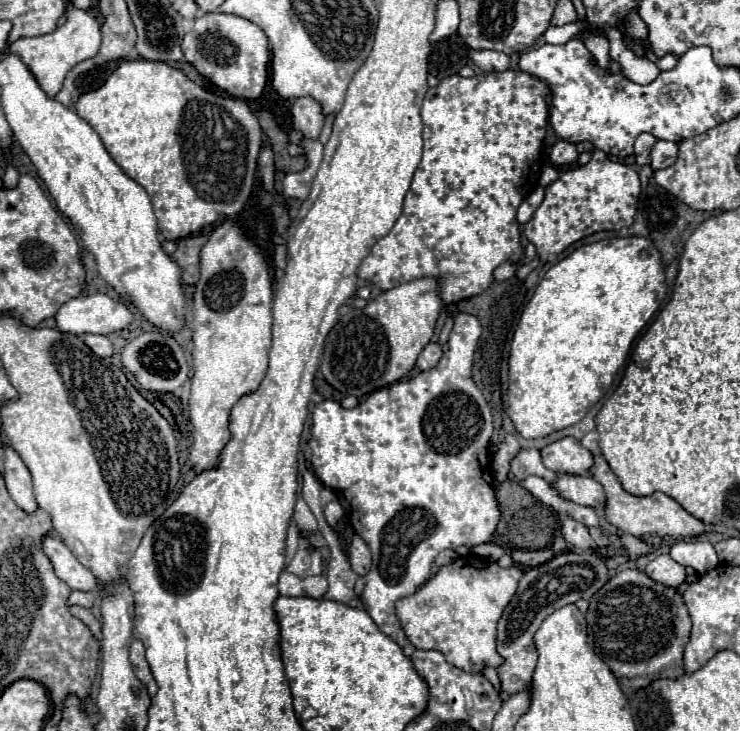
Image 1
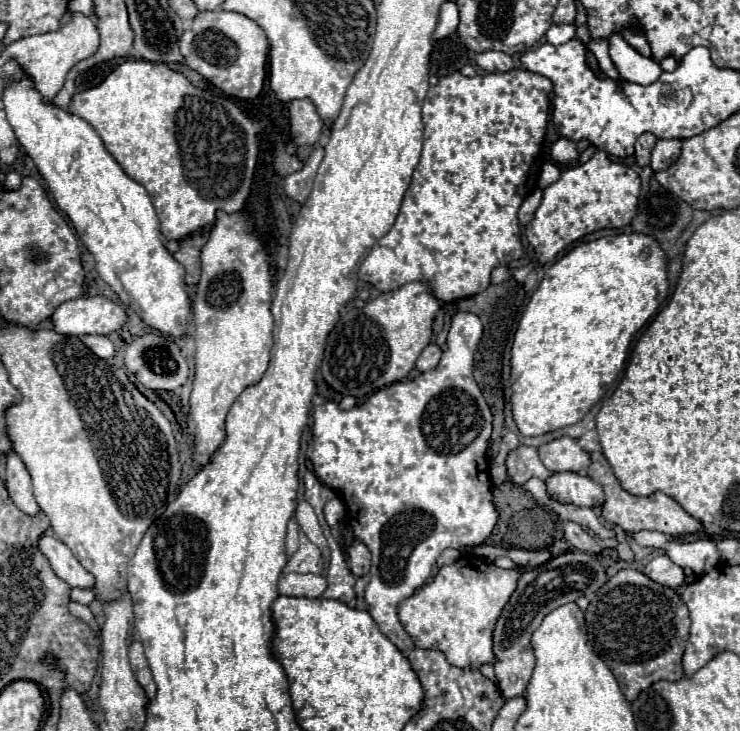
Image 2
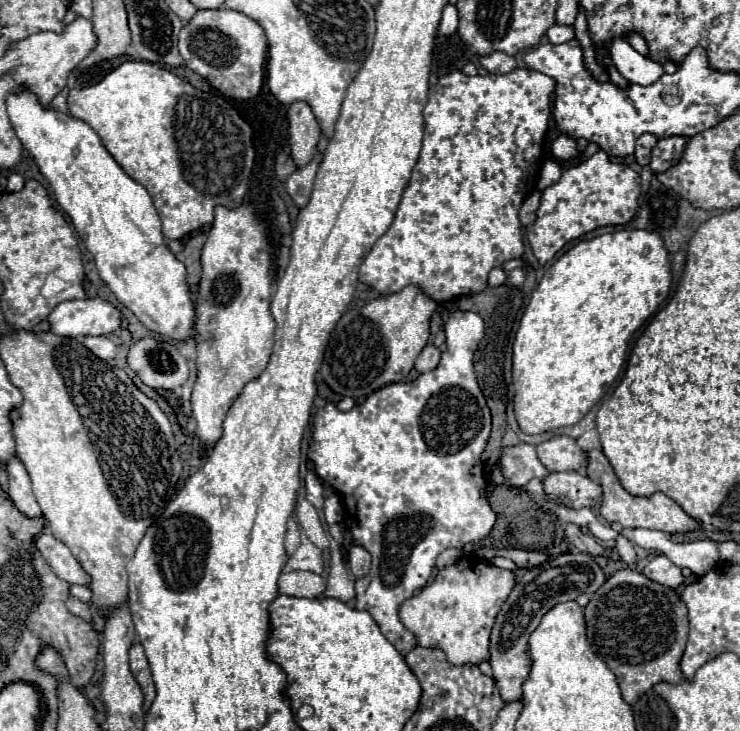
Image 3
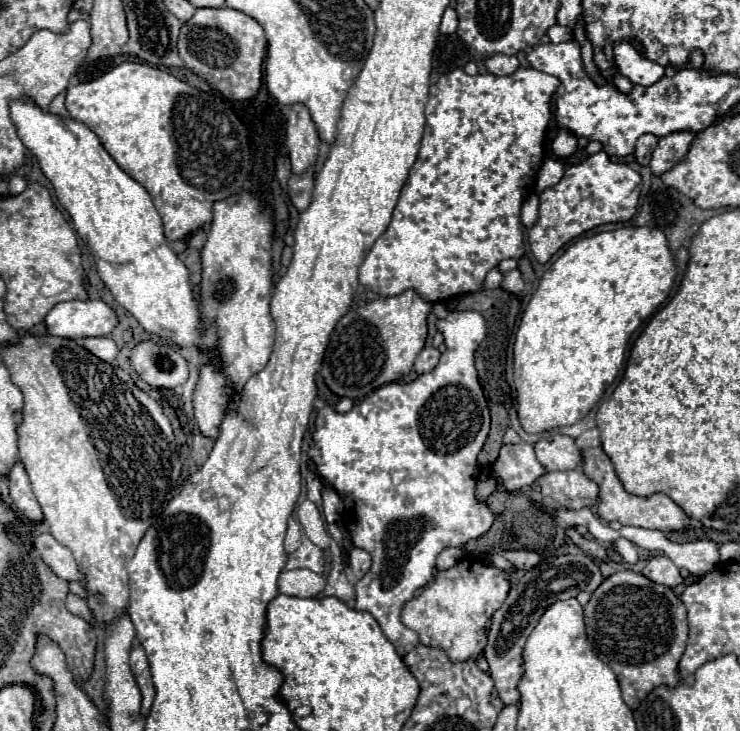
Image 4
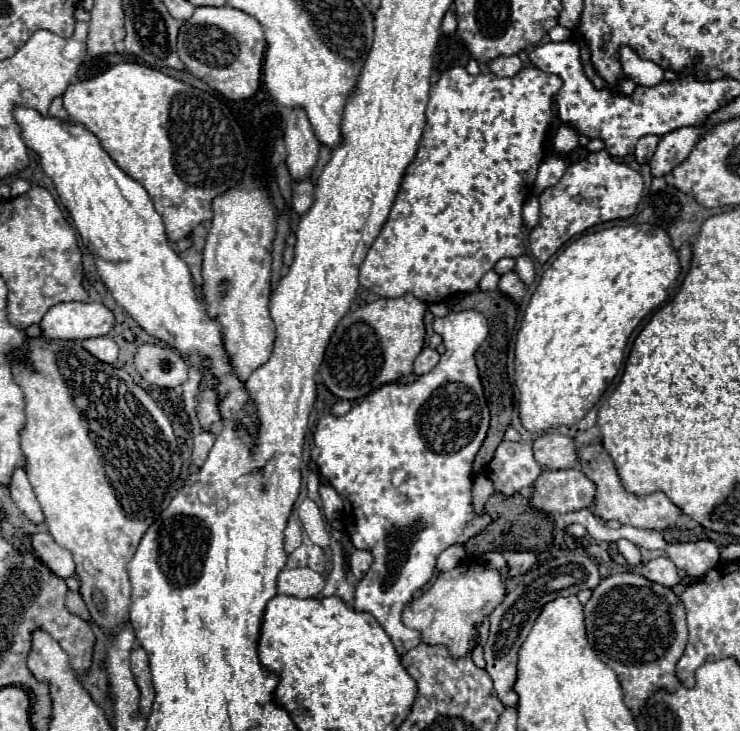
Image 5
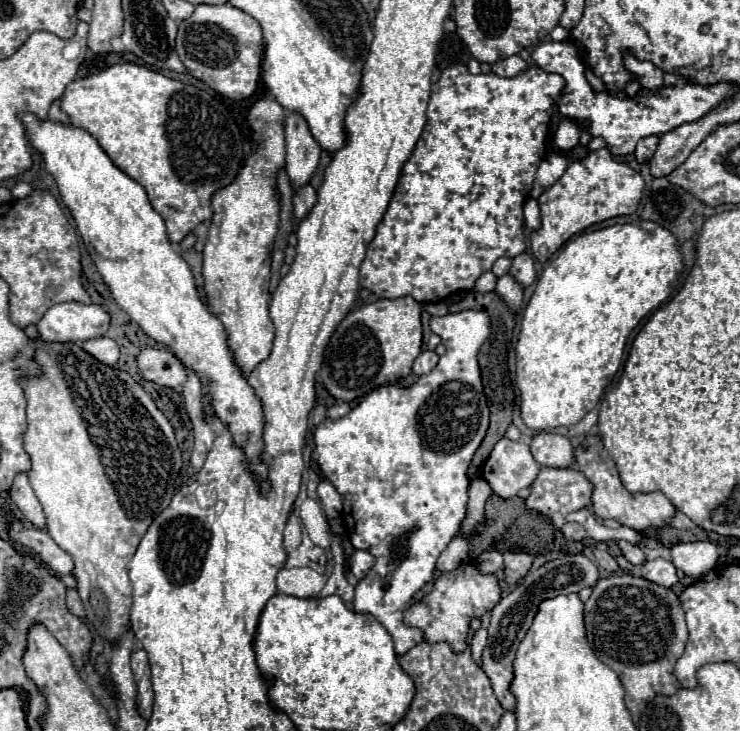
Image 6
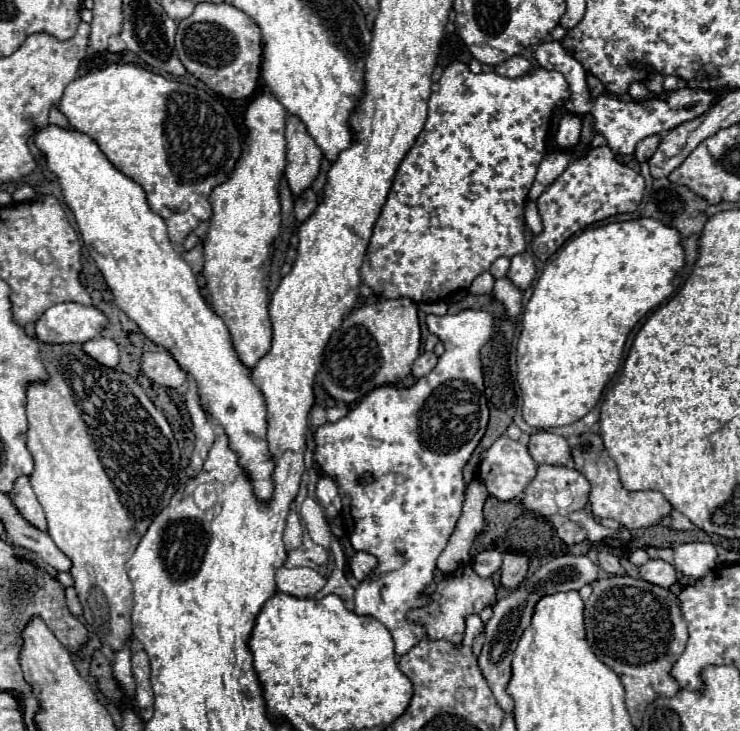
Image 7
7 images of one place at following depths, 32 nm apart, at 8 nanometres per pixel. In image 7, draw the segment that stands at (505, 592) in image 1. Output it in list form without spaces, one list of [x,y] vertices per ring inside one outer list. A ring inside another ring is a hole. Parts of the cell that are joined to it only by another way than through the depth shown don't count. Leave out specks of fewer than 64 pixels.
[[[460,566],[456,572],[446,574],[436,590],[430,594],[430,602],[426,606],[420,608],[412,608],[406,616],[408,622],[418,624],[426,630],[428,640],[448,640],[452,642],[456,648],[462,646],[462,638],[464,638],[464,630],[466,630],[466,618],[470,614],[480,614],[486,606],[494,606],[496,604],[496,584],[492,578],[482,578],[474,572],[474,568],[468,566]]]

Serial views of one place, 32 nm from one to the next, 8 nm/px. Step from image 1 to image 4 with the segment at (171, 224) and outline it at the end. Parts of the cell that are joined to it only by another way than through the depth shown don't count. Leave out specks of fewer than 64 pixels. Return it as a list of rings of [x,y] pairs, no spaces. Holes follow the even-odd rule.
[[[122,62],[94,82],[68,88],[66,108],[74,120],[90,126],[118,166],[148,190],[164,220],[168,240],[182,240],[212,222],[212,204],[232,194],[242,194],[246,188],[252,168],[250,132],[246,124],[222,96],[196,90],[156,66],[146,62]]]

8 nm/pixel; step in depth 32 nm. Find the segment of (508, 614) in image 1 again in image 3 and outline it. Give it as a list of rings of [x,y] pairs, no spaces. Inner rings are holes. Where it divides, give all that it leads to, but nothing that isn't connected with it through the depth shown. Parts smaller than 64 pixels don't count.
[[[582,552],[562,554],[554,560],[544,562],[542,566],[522,572],[516,588],[496,616],[496,624],[490,636],[490,664],[494,670],[494,682],[504,702],[512,702],[522,696],[522,684],[526,682],[532,666],[532,658],[528,654],[528,638],[538,628],[542,616],[550,612],[556,604],[576,600],[580,594],[592,596],[604,582],[606,576],[598,562],[590,554]]]

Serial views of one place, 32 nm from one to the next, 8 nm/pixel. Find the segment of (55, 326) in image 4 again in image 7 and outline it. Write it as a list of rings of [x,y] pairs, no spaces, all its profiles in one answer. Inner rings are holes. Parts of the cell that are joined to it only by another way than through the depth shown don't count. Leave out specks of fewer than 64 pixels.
[[[64,302],[48,308],[36,322],[36,338],[50,344],[86,342],[98,338],[108,324],[106,314],[96,306]]]

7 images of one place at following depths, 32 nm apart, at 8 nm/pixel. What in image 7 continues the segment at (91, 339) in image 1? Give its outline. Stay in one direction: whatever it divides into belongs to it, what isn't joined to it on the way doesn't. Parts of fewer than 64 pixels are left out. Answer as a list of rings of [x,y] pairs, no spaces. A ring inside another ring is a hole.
[[[94,338],[82,344],[82,350],[92,356],[94,360],[98,360],[100,364],[106,364],[108,368],[116,368],[120,352],[118,352],[118,344],[112,338]]]

